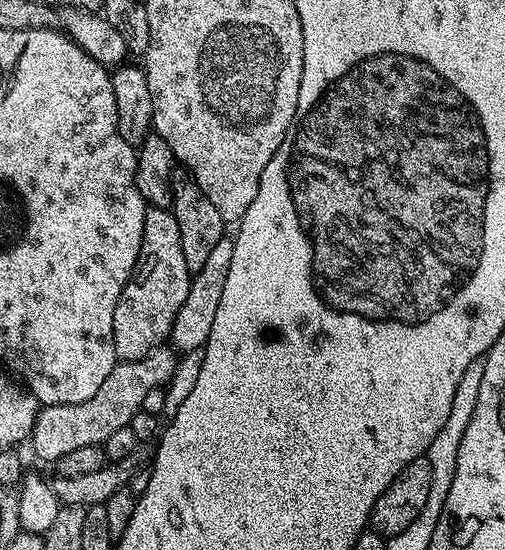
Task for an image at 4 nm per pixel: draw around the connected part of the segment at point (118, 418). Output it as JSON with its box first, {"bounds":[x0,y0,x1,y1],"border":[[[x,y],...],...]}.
{"bounds":[28,345,179,464],"border":[[[160,345],[140,360],[118,362],[114,365],[112,372],[108,372],[104,384],[100,384],[99,390],[88,400],[80,400],[80,404],[67,406],[64,404],[42,406],[34,421],[34,430],[28,439],[29,445],[34,445],[35,456],[54,464],[76,448],[105,444],[108,436],[112,436],[112,432],[129,426],[132,416],[136,416],[136,412],[142,409],[141,400],[152,388],[165,387],[178,359],[179,355],[169,345]]]}

